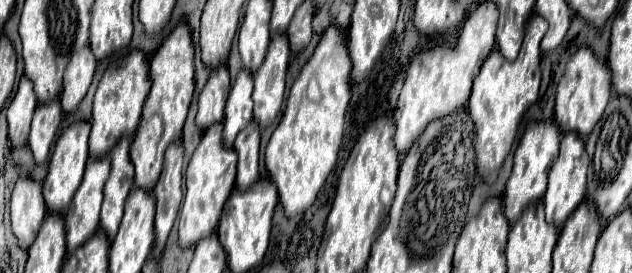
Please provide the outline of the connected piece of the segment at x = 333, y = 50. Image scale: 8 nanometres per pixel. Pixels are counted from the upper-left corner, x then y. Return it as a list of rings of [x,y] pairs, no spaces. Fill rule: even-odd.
[[[333,26],[323,34],[315,54],[297,76],[291,88],[291,94],[287,98],[283,118],[279,126],[275,128],[265,150],[265,164],[271,174],[271,180],[275,182],[279,190],[279,202],[283,204],[285,214],[303,214],[315,202],[321,186],[325,184],[329,172],[333,170],[337,162],[337,152],[343,138],[345,112],[351,98],[349,72],[351,72],[351,62],[345,48],[343,32]],[[331,56],[333,56],[333,72],[337,72],[337,82],[341,82],[341,98],[327,98],[321,102],[315,102],[307,96],[309,82],[311,78],[315,78],[319,64]]]

